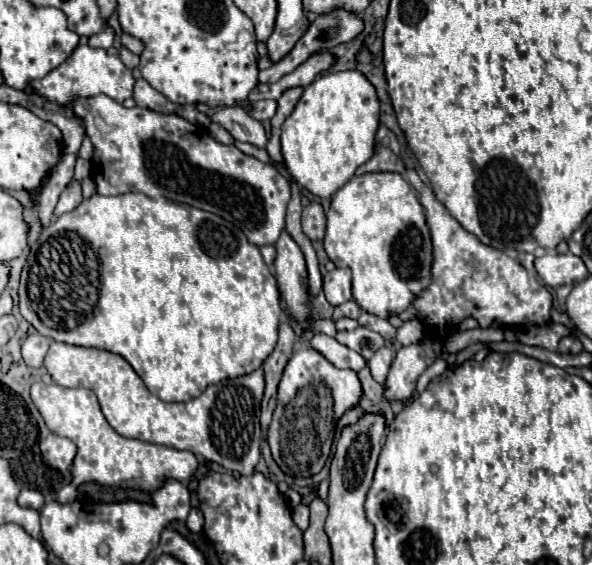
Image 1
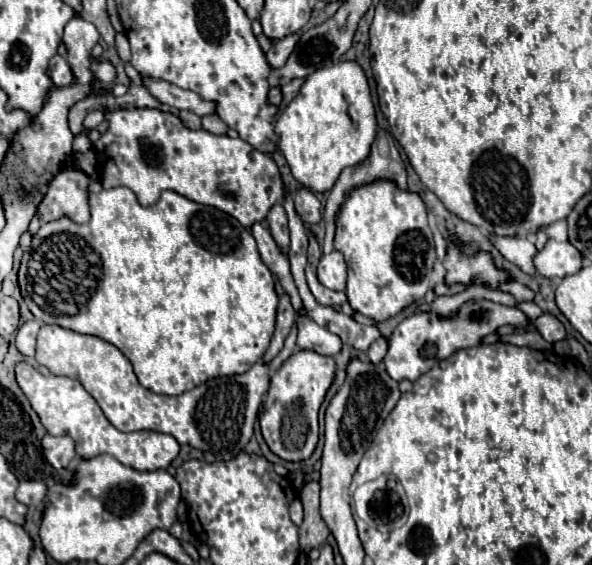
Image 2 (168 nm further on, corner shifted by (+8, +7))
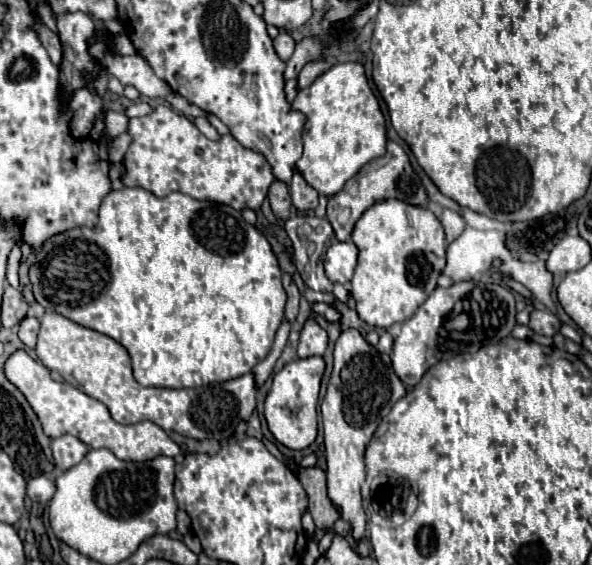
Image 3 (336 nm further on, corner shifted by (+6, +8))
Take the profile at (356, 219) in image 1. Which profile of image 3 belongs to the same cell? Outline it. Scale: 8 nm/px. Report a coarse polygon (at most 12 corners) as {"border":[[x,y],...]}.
{"border":[[420,206],[356,222],[356,312],[408,320],[446,266],[444,228]]}

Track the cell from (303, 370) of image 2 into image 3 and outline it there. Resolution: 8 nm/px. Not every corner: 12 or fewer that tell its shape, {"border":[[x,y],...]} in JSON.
{"border":[[322,356],[272,378],[264,416],[290,450],[316,440]]}

